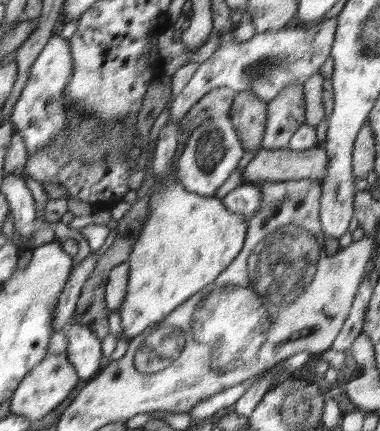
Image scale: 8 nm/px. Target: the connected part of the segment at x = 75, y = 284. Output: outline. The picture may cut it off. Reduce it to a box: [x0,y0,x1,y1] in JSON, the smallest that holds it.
[55,252,102,332]

